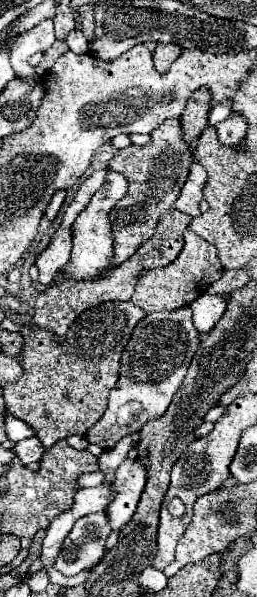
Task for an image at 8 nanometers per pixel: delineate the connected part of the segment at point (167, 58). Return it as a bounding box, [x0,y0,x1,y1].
[154,42,182,74]

